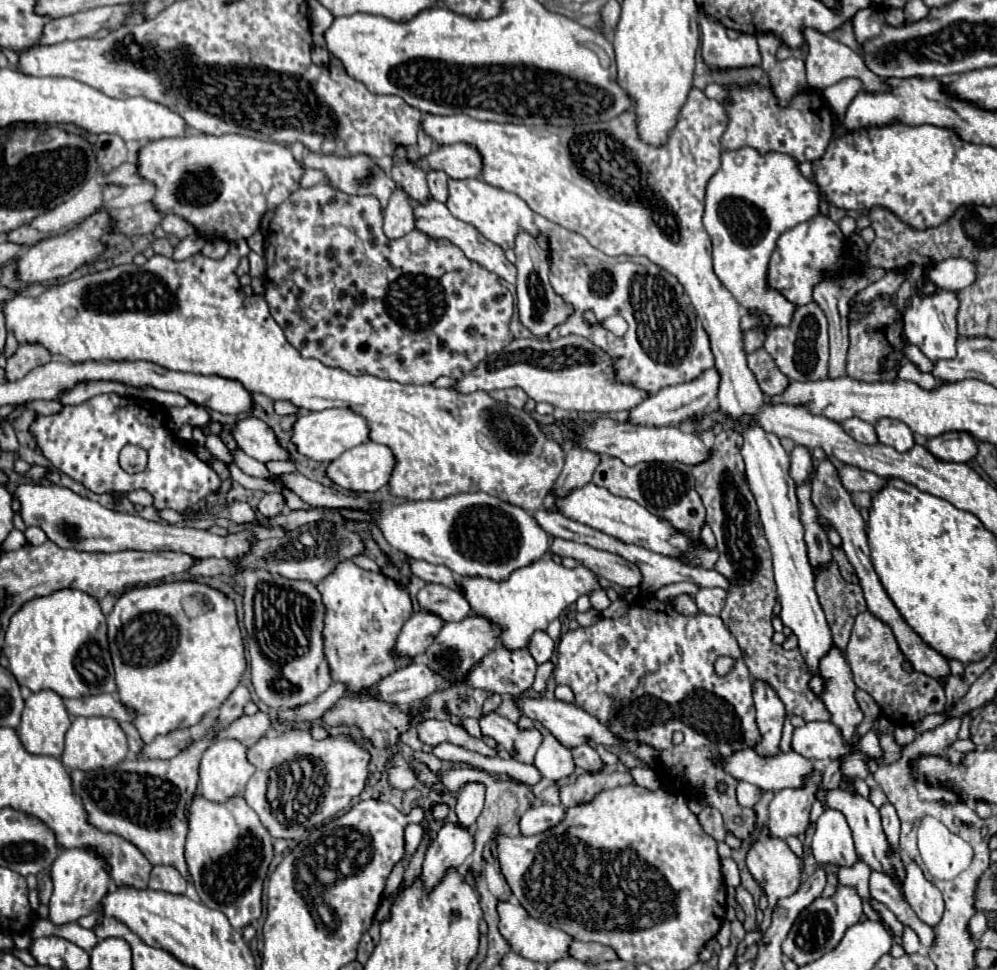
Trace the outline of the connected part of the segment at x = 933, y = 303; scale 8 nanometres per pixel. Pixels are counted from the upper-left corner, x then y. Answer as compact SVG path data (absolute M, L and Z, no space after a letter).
M917 287L913 293L913 305L909 311L905 311L905 335L909 343L917 345L931 361L937 359L953 359L955 355L955 341L957 341L957 297L953 291L939 289L937 295L931 297L919 297Z

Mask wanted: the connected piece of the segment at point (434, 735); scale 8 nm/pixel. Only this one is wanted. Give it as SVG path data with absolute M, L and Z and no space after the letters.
M423 719L417 727L419 739L429 745L439 743L453 743L469 751L477 751L487 757L495 757L495 749L485 745L481 739L471 737L461 725L453 725L451 721L437 721L437 719Z

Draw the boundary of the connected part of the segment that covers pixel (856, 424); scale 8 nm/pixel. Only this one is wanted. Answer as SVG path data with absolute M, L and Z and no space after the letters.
M851 417L847 421L841 423L845 427L845 431L859 443L865 443L865 445L875 445L877 443L877 433L875 433L875 427L871 423L865 423L863 419L857 419L857 417Z

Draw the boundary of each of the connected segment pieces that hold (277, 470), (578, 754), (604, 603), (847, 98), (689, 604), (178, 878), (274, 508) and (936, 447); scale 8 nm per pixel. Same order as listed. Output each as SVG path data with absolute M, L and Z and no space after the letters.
M269 461L269 463L265 463L265 465L267 465L267 469L269 469L271 473L275 473L275 475L283 475L283 473L299 473L299 471L295 469L295 465L289 463L289 461Z
M587 743L581 745L581 747L575 747L575 749L571 749L571 751L573 751L575 765L577 765L579 769L583 769L583 771L587 771L587 773L599 773L599 771L603 771L605 763L601 761L599 753L597 753L593 747L589 747Z
M601 589L601 591L593 591L591 595L589 595L589 599L591 599L591 607L593 609L597 609L597 611L603 611L603 609L607 609L609 607L609 599L607 599L607 595L605 595L605 591Z
M855 79L855 81L839 81L839 83L835 83L823 91L823 97L827 99L831 111L835 113L837 123L843 121L847 105L851 103L851 99L857 95L857 91L861 87L863 87L863 83L859 79Z
M687 594L679 595L673 600L672 604L675 611L679 611L679 613L683 613L683 615L697 615L697 613L699 613L695 601Z
M155 865L151 871L149 879L149 889L159 889L159 891L169 891L175 895L185 893L187 879L171 865Z
M265 493L265 497L259 503L259 513L273 517L285 511L285 499L281 497L281 493Z
M945 433L927 439L925 447L933 457L953 463L967 463L977 453L977 443L969 433Z

